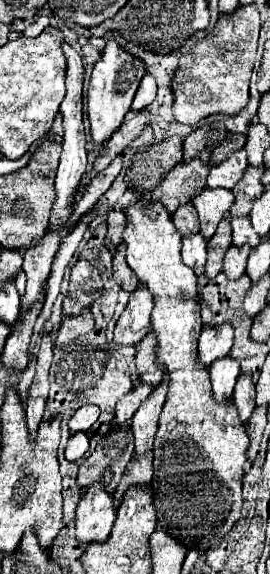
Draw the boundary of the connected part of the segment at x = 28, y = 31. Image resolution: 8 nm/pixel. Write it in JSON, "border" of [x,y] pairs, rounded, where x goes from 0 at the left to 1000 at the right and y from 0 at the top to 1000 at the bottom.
{"border":[[[144,28],[115,45],[100,45],[100,49],[85,52],[85,59],[93,59],[93,63],[144,63],[174,45],[181,45],[181,31],[174,31],[174,28]]]}

